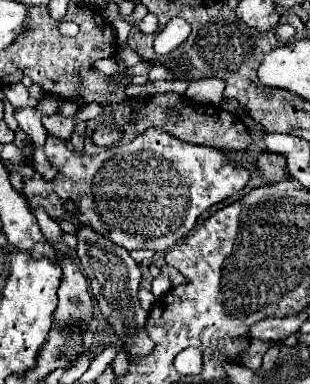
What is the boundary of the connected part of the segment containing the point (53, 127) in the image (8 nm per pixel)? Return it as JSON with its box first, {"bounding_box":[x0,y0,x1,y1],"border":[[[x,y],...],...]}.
{"bounding_box":[42,115,75,139],"border":[[[52,115],[50,117],[43,117],[42,123],[47,131],[50,131],[56,137],[61,139],[68,139],[71,137],[75,127],[75,115],[70,117]]]}

